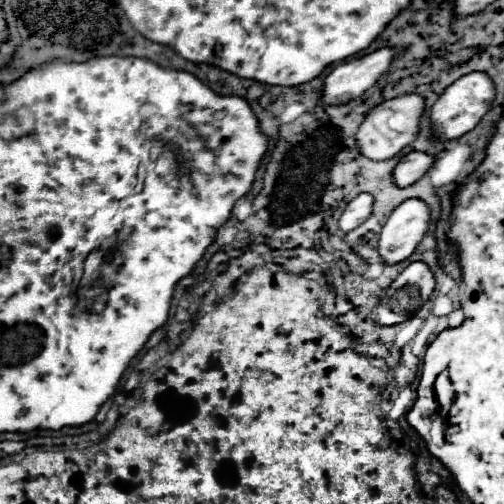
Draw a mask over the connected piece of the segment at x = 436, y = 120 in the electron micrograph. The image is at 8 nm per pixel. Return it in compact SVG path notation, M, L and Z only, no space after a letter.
M473 72L467 74L463 78L459 78L457 82L453 82L453 86L449 86L441 98L437 98L437 102L431 106L431 130L437 142L451 142L461 138L465 132L473 130L477 126L477 122L483 118L483 114L489 110L491 102L495 98L495 86L491 82L491 78L483 72Z

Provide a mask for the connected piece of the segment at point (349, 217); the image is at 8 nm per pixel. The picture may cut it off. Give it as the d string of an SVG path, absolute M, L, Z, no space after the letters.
M359 194L357 198L353 198L339 218L339 230L343 234L347 234L347 232L355 230L359 224L363 224L371 214L371 206L373 206L371 194Z

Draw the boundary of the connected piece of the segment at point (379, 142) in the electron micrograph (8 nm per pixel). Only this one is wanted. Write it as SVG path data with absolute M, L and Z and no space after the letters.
M405 94L393 100L387 100L365 116L359 132L355 134L357 150L369 160L389 160L397 156L405 146L409 146L419 130L419 120L423 114L423 98L419 94Z

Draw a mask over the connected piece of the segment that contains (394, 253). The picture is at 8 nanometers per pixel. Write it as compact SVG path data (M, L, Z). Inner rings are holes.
M411 198L399 204L387 218L379 236L379 256L385 264L407 260L429 228L429 208L423 200Z

